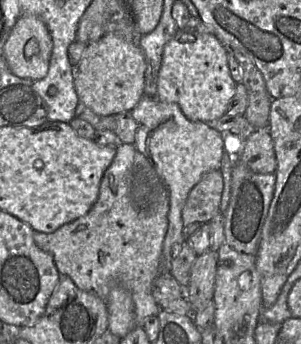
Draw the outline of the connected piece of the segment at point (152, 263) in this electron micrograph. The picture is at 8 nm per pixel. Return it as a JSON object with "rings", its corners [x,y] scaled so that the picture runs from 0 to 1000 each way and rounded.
{"rings":[[[395,416],[382,456],[342,506],[329,567],[296,616],[203,657],[176,677],[110,672],[116,709],[176,744],[203,802],[226,802],[276,846],[319,855],[352,875],[375,828],[395,826],[439,855],[455,939],[532,907],[505,858],[505,820],[538,788],[538,721],[558,669],[561,558],[498,468],[445,419]]]}

